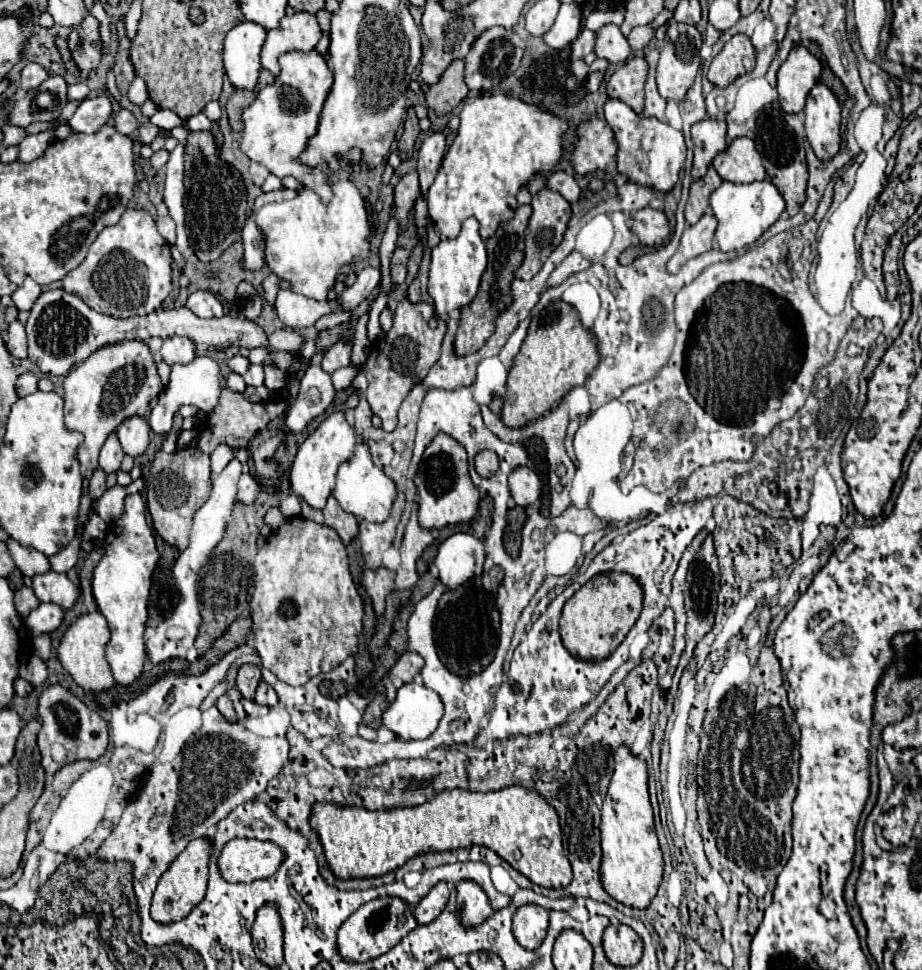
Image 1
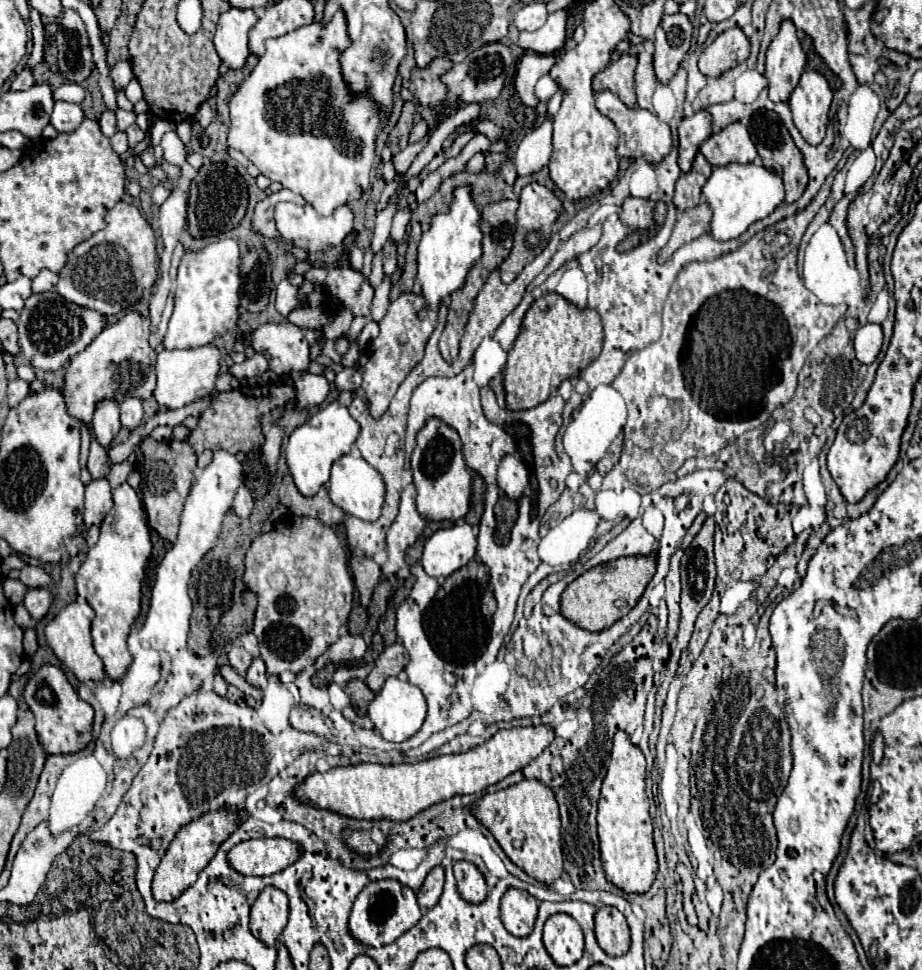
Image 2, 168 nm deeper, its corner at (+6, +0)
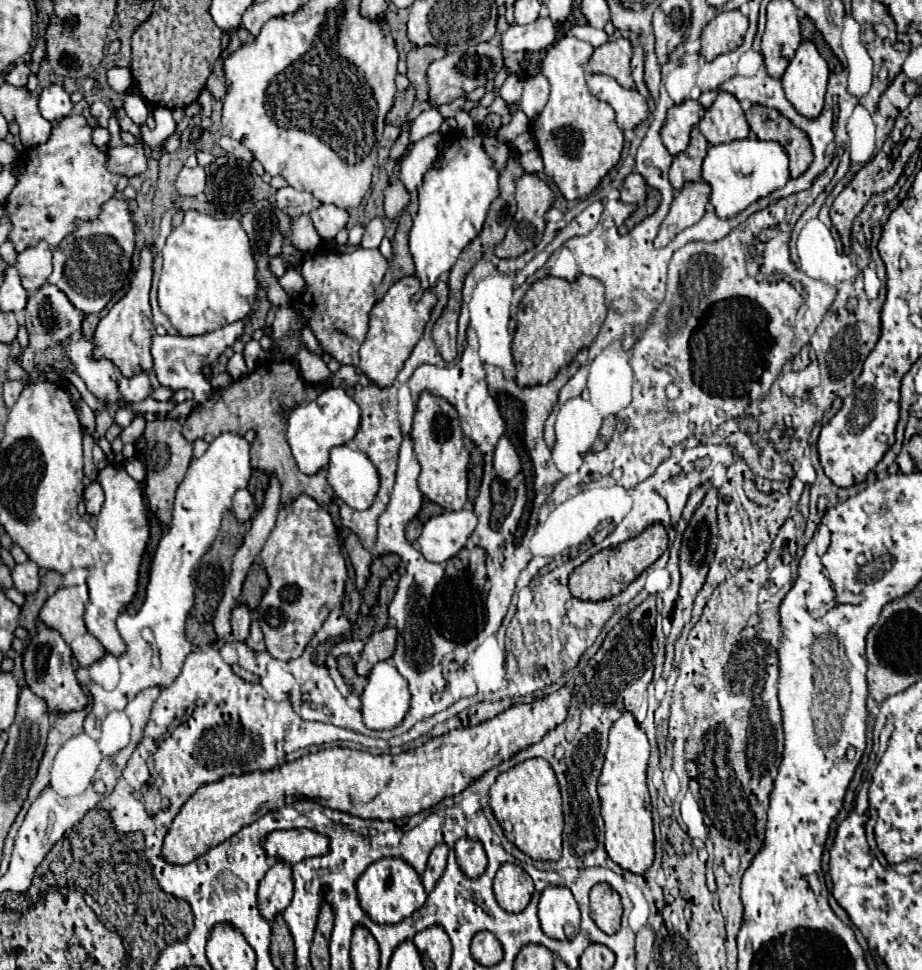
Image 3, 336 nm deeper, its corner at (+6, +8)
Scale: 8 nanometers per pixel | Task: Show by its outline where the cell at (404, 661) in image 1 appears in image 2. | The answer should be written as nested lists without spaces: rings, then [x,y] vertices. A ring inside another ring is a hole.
[[[394,642],[392,646],[388,646],[388,648],[380,654],[380,658],[376,660],[376,666],[374,666],[374,670],[370,672],[366,684],[370,686],[372,692],[378,694],[378,692],[382,690],[386,678],[398,676],[398,674],[406,668],[406,664],[408,664],[408,654],[406,654],[404,646],[402,646],[400,642]]]

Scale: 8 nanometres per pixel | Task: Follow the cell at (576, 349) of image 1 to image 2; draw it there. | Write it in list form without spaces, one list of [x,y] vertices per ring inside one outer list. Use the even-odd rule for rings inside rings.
[[[560,294],[534,300],[504,370],[506,410],[528,410],[556,394],[562,380],[576,378],[602,350],[602,324],[594,310],[580,310]]]

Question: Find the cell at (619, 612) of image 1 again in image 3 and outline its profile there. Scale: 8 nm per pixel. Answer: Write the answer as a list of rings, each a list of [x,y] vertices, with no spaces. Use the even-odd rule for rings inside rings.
[[[654,522],[646,530],[642,530],[638,536],[614,546],[600,550],[592,558],[588,558],[582,566],[578,566],[570,574],[570,592],[572,596],[580,600],[604,600],[608,596],[616,596],[622,592],[644,568],[648,568],[652,562],[656,562],[664,550],[668,548],[668,534],[666,528],[660,522]]]

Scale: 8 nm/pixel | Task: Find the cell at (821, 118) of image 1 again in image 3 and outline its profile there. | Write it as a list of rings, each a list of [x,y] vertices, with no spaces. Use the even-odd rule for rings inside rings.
[[[804,40],[782,76],[786,98],[802,116],[816,118],[820,116],[824,106],[826,82],[828,82],[826,60],[820,56],[812,42]]]

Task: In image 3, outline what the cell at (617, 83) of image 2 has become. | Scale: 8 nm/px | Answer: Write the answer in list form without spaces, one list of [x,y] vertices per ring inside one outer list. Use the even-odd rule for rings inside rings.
[[[616,38],[594,50],[588,68],[590,72],[612,76],[622,88],[634,88],[630,76],[630,58],[632,58],[630,42],[626,38]]]

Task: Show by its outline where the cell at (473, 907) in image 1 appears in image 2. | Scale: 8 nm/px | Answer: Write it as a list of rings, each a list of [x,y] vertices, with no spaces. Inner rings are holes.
[[[456,862],[454,864],[454,876],[460,896],[470,904],[480,904],[488,896],[488,886],[484,882],[484,876],[480,870],[470,862]]]

